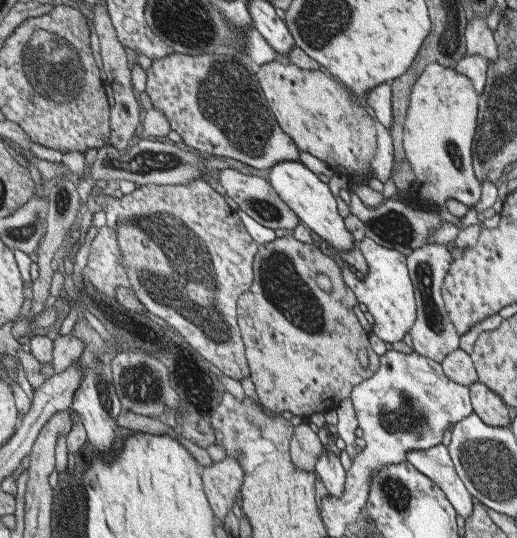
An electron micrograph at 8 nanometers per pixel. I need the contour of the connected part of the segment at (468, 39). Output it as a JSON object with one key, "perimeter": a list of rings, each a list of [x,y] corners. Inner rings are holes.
{"perimeter":[[[474,18],[464,28],[465,55],[478,55],[486,58],[488,62],[497,58],[497,48],[494,43],[492,31],[488,29],[485,20]]]}

